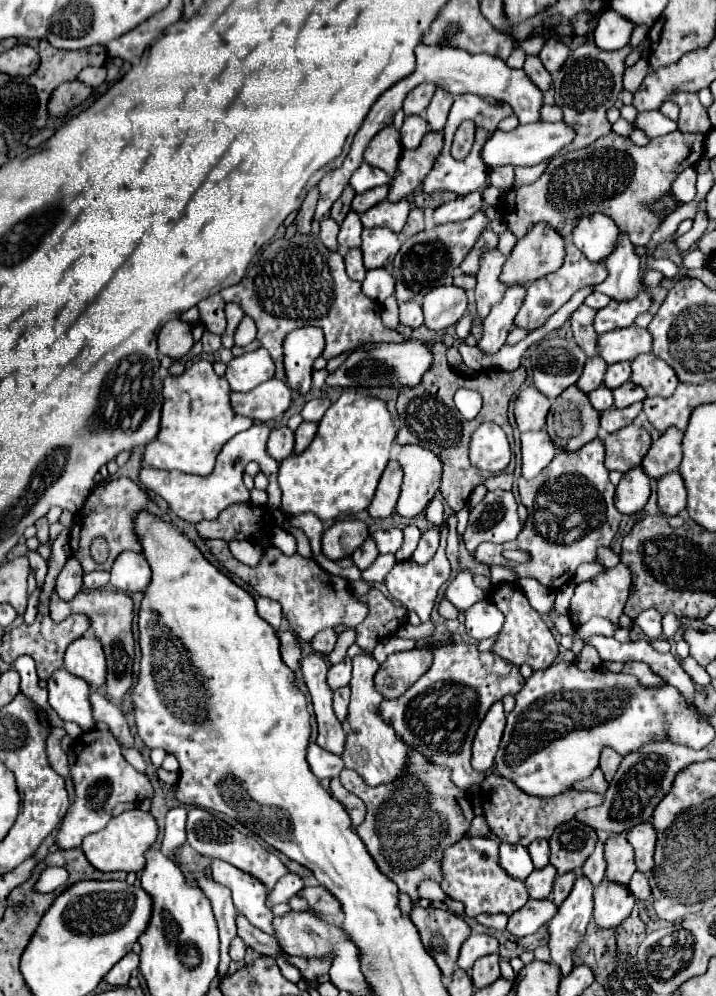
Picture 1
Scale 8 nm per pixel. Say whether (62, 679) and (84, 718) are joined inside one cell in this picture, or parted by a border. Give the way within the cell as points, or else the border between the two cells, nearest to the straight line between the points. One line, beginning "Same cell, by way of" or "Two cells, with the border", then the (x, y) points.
Same cell, by way of (85, 712)

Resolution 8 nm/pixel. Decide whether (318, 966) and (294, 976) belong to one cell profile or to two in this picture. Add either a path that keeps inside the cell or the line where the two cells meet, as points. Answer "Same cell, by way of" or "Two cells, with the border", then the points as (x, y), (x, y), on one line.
Two cells, with the border (280, 956), (284, 957), (292, 966), (298, 968), (303, 977)

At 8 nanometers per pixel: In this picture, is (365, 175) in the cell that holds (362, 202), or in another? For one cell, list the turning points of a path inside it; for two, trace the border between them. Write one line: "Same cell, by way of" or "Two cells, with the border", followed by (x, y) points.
Two cells, with the border (356, 194), (362, 194), (362, 192), (367, 192), (372, 188), (377, 188), (380, 186), (389, 186)

